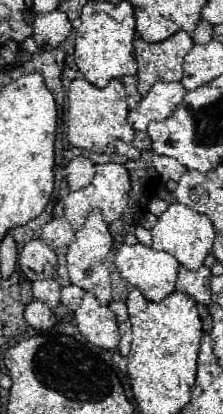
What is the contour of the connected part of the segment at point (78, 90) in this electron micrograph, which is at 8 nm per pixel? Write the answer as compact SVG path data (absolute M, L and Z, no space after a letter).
M77 77L71 82L67 97L69 98L65 111L67 111L69 143L95 153L113 153L127 123L127 101L123 93L123 83L119 79L111 79L109 85L101 89L91 85L87 79Z

